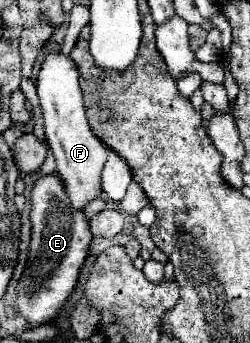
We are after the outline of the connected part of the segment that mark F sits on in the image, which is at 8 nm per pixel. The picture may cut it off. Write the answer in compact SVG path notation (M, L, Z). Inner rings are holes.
M60 49L46 53L36 89L44 113L46 141L50 143L50 149L56 157L56 173L64 181L72 207L84 209L92 199L100 197L100 173L110 149L92 133L88 125L84 97L80 91L80 71L76 63L72 63L70 55L62 53Z

